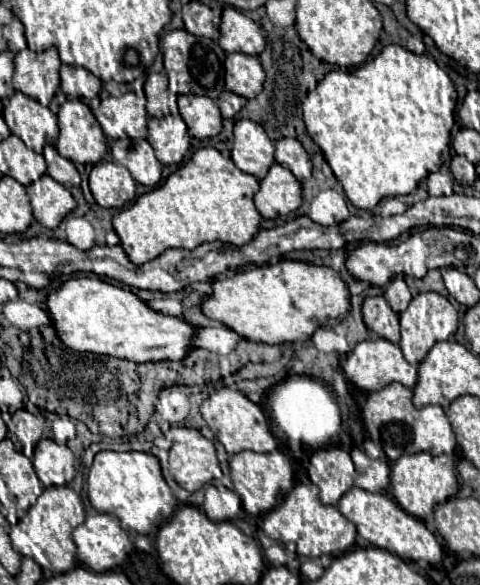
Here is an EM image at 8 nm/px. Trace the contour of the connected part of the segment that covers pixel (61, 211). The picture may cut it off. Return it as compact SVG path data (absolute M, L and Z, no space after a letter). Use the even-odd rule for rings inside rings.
M43 175L39 181L31 183L27 187L27 195L31 199L35 219L47 229L57 229L61 219L77 205L73 195L49 175Z

